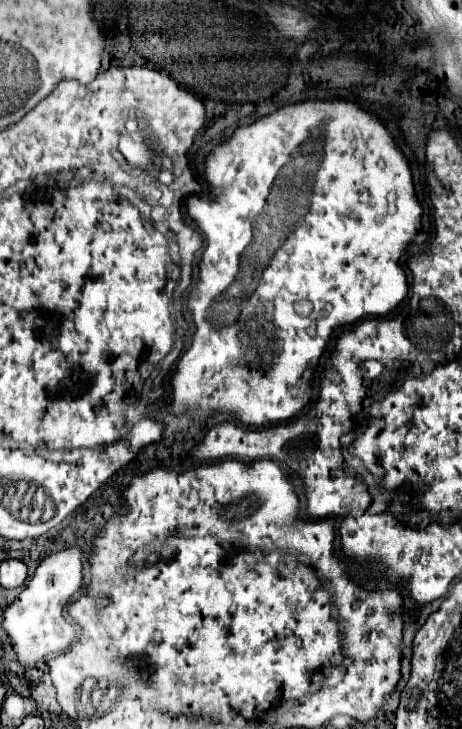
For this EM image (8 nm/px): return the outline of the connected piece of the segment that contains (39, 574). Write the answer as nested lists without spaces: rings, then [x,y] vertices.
[[[72,545],[58,553],[44,557],[26,585],[26,589],[16,597],[16,601],[4,611],[4,623],[8,637],[18,653],[18,661],[22,665],[34,665],[50,653],[64,653],[70,643],[76,639],[78,625],[70,623],[64,615],[64,609],[70,597],[82,585],[82,547]]]

